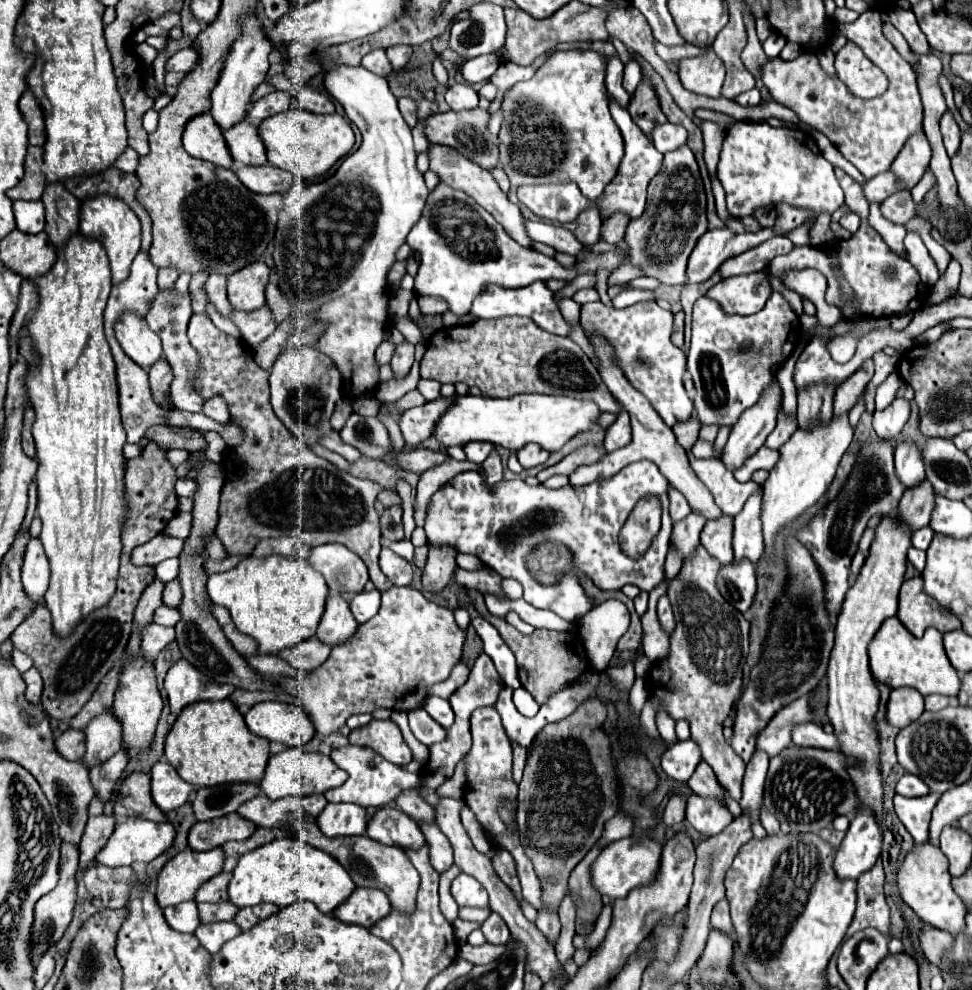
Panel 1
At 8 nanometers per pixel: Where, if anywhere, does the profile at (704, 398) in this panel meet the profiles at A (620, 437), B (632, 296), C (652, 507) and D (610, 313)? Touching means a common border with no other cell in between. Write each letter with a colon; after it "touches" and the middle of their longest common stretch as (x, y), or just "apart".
A: apart
B: apart
C: apart
D: touches (686, 363)

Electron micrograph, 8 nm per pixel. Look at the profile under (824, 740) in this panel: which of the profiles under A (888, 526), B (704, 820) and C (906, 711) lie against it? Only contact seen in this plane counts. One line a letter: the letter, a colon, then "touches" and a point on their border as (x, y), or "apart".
A: touches (837, 739)
B: apart
C: apart

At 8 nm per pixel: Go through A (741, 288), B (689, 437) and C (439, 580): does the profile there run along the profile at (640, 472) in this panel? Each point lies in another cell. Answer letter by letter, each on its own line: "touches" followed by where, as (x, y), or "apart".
A: apart
B: apart
C: touches (444, 545)

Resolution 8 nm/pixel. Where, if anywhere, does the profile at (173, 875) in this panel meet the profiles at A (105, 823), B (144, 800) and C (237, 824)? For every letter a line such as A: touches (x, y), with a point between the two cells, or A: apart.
A: apart
B: apart
C: touches (205, 850)

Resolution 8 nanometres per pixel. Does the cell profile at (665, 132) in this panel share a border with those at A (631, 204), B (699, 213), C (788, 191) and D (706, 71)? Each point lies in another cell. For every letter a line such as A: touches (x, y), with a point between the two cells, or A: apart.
A: touches (654, 145)
B: touches (675, 148)
C: apart
D: apart

